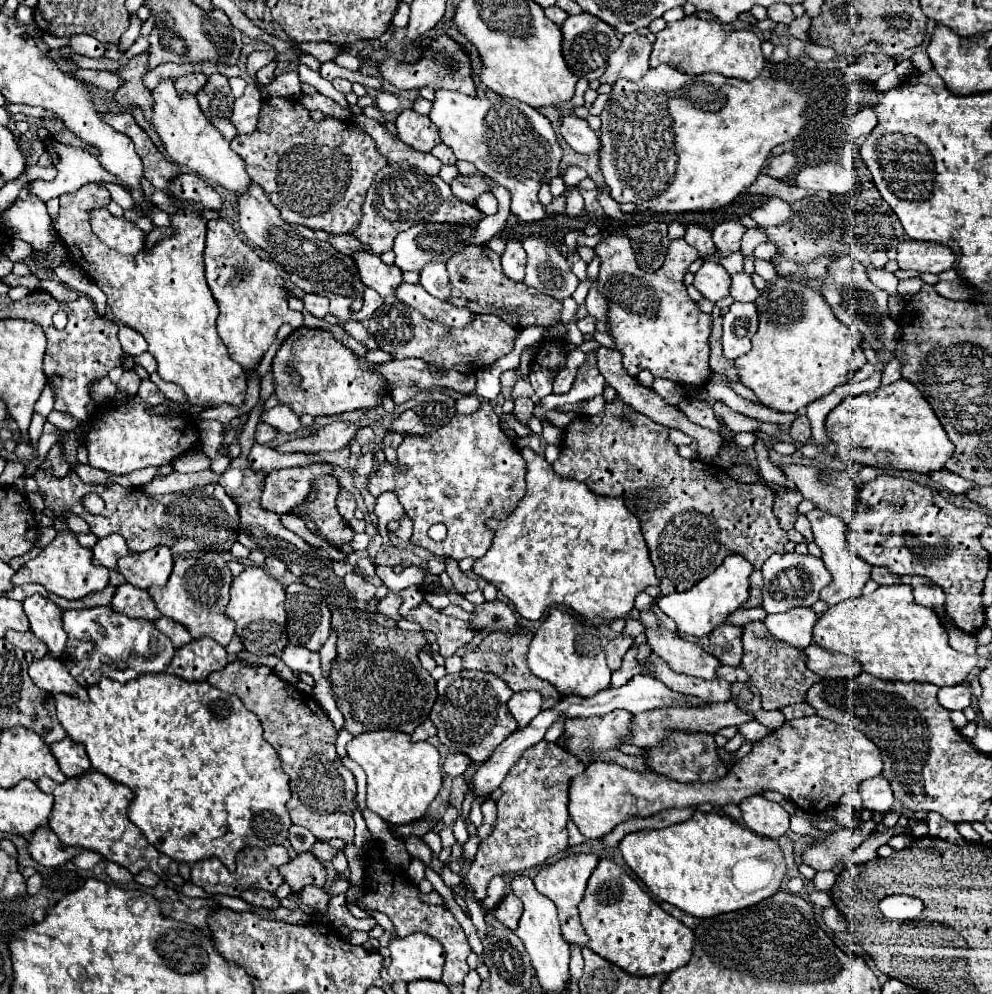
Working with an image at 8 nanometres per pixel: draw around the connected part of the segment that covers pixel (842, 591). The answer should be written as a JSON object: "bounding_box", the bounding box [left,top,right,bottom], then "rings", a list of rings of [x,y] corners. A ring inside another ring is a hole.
{"bounding_box":[806,508,872,606],"rings":[[[820,508],[810,510],[806,514],[806,518],[810,520],[810,526],[812,526],[812,532],[814,532],[814,542],[822,550],[822,560],[828,566],[828,570],[832,572],[832,582],[830,582],[828,588],[824,588],[824,594],[820,594],[820,598],[824,602],[828,602],[830,606],[834,606],[834,604],[844,602],[848,598],[860,596],[864,584],[870,578],[872,566],[868,562],[864,562],[860,556],[856,556],[854,550],[848,550],[846,536],[844,536],[844,528],[846,528],[844,520],[840,516],[836,516],[836,514],[830,514],[828,510],[820,510]]]}

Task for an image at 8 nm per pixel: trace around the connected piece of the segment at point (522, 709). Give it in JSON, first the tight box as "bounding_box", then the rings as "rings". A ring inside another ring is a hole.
{"bounding_box":[508,690,542,728],"rings":[[[534,690],[516,692],[516,694],[508,700],[508,710],[510,710],[512,716],[516,718],[518,726],[524,728],[524,726],[528,726],[528,722],[542,710],[542,696],[540,696],[540,692],[534,692]]]}

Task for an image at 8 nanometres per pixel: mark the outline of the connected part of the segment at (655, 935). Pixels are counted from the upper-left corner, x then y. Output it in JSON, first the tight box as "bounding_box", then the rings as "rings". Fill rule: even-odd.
{"bounding_box":[580,858,694,976],"rings":[[[602,858],[598,862],[598,866],[594,868],[594,872],[592,872],[592,876],[588,880],[586,894],[584,894],[582,902],[580,902],[580,918],[582,918],[584,932],[590,938],[588,948],[592,948],[596,954],[604,956],[606,960],[614,962],[616,966],[620,966],[628,974],[634,974],[634,976],[670,974],[670,972],[678,970],[680,966],[684,966],[690,960],[690,956],[692,956],[692,948],[694,948],[694,934],[692,934],[692,930],[688,926],[684,926],[682,922],[678,922],[674,916],[670,916],[668,912],[664,912],[660,908],[660,904],[654,902],[638,886],[638,882],[632,880],[624,872],[624,868],[620,868],[618,864],[614,864],[608,858]]]}

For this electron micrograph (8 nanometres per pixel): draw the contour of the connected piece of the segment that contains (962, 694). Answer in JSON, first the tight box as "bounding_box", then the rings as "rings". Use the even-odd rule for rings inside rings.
{"bounding_box":[938,684,972,710],"rings":[[[964,684],[950,686],[950,688],[940,688],[938,690],[938,702],[948,708],[948,710],[964,710],[972,702],[970,688]]]}

